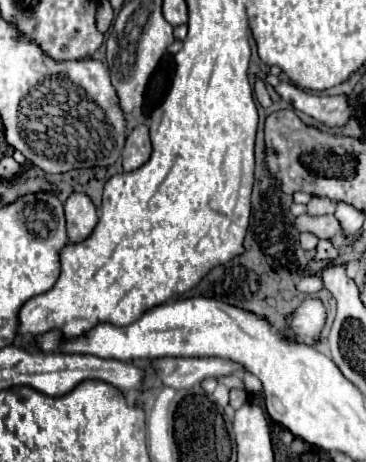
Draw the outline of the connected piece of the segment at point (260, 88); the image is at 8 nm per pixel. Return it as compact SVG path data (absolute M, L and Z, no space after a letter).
M256 78L256 82L254 82L254 92L256 92L256 98L258 98L258 102L260 102L264 108L268 108L268 106L272 104L272 100L270 100L270 94L268 94L268 90L266 90L266 84L264 84L264 80L262 80L262 78Z

